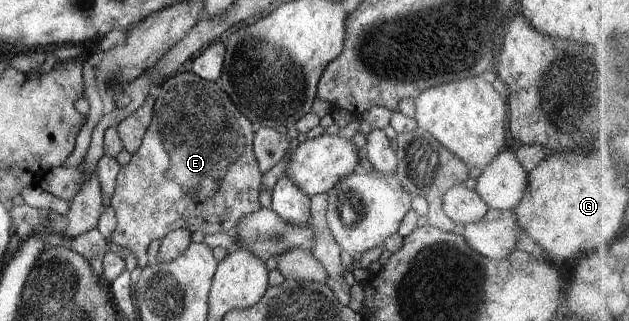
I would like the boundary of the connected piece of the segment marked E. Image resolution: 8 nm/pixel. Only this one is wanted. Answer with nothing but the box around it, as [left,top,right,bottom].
[110,73,263,267]

